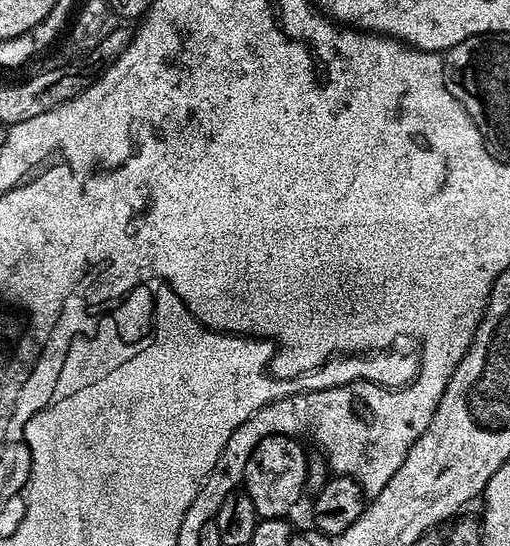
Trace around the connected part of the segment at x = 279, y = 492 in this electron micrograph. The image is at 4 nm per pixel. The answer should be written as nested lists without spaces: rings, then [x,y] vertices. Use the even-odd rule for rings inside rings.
[[[270,433],[257,447],[253,447],[253,455],[249,455],[249,463],[245,463],[243,485],[245,491],[253,499],[253,507],[257,515],[264,517],[286,518],[287,512],[294,507],[308,488],[307,463],[309,453],[298,445],[294,436],[285,433]]]

